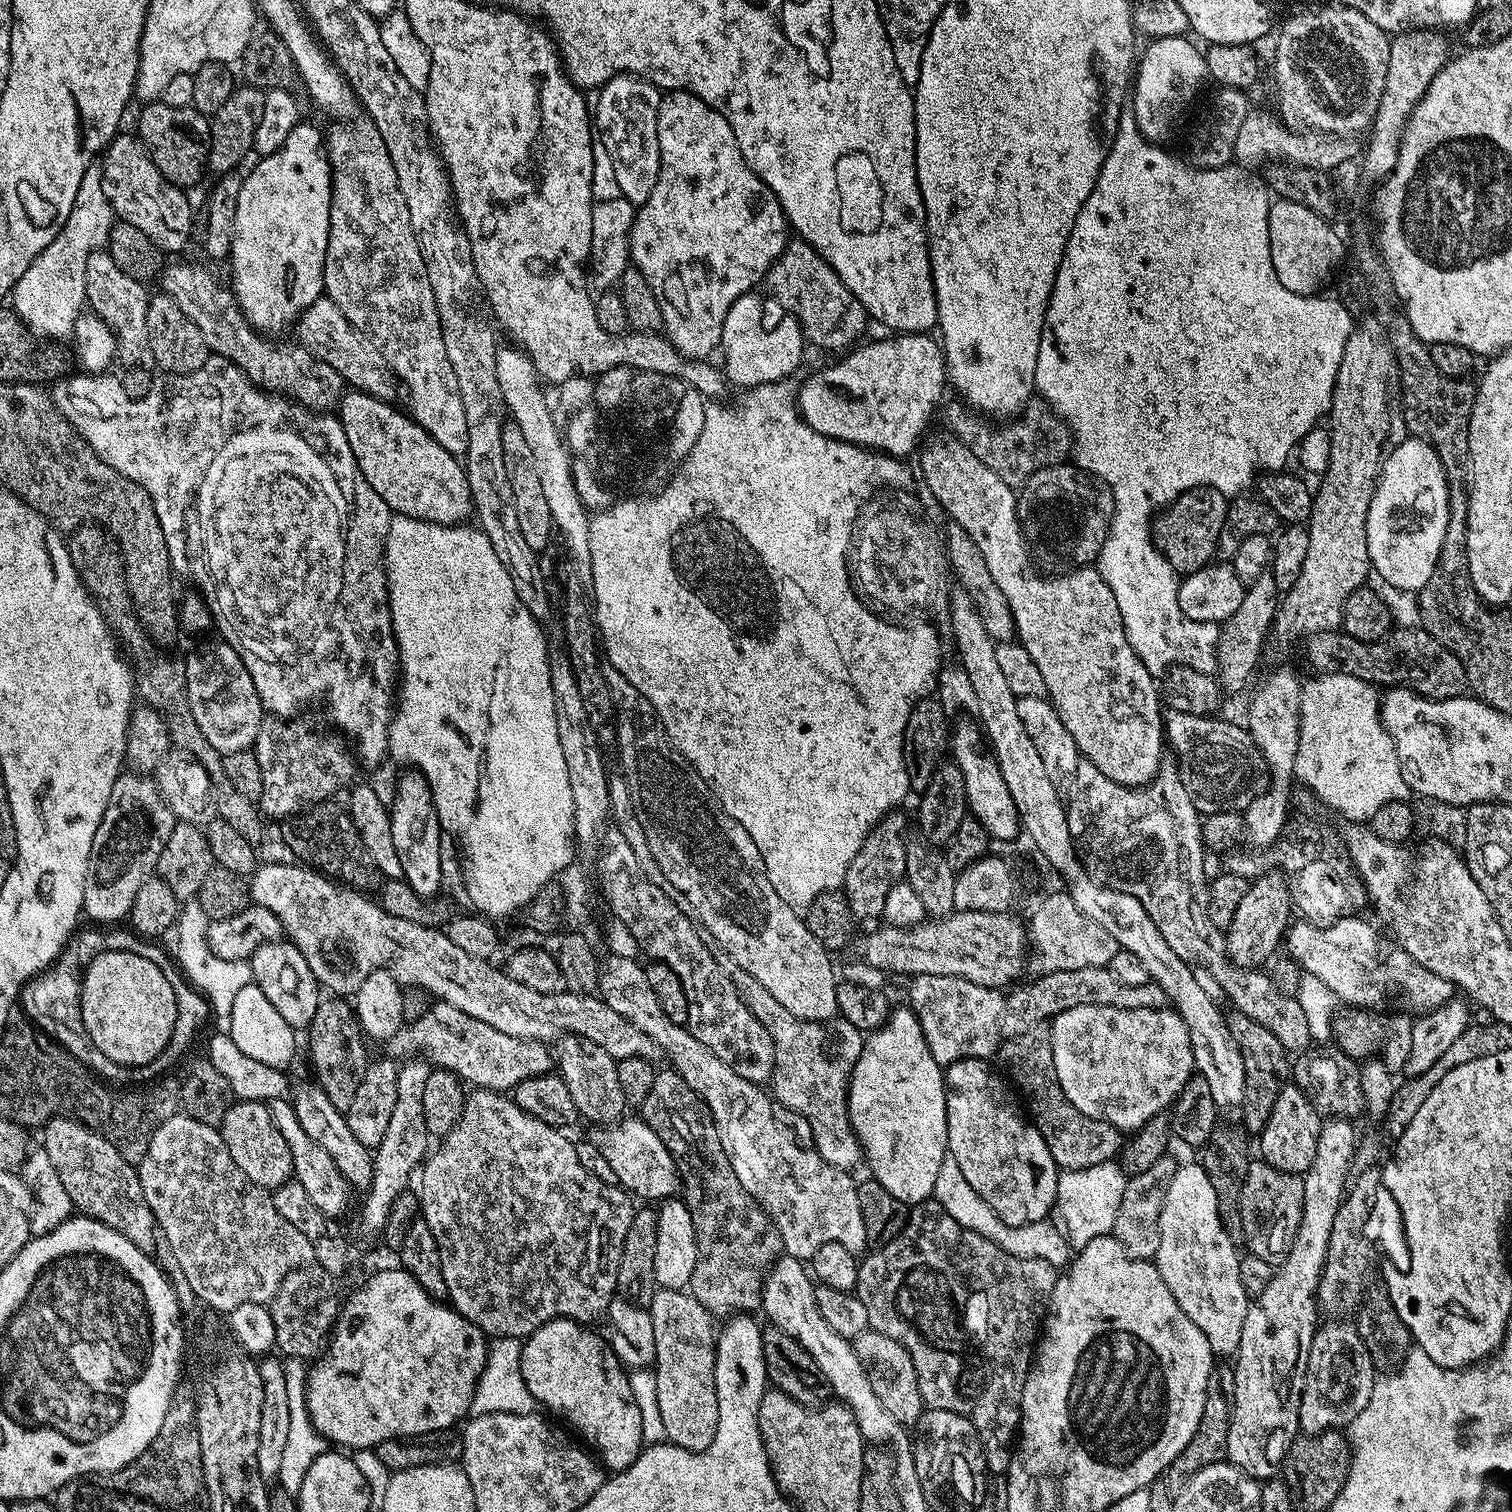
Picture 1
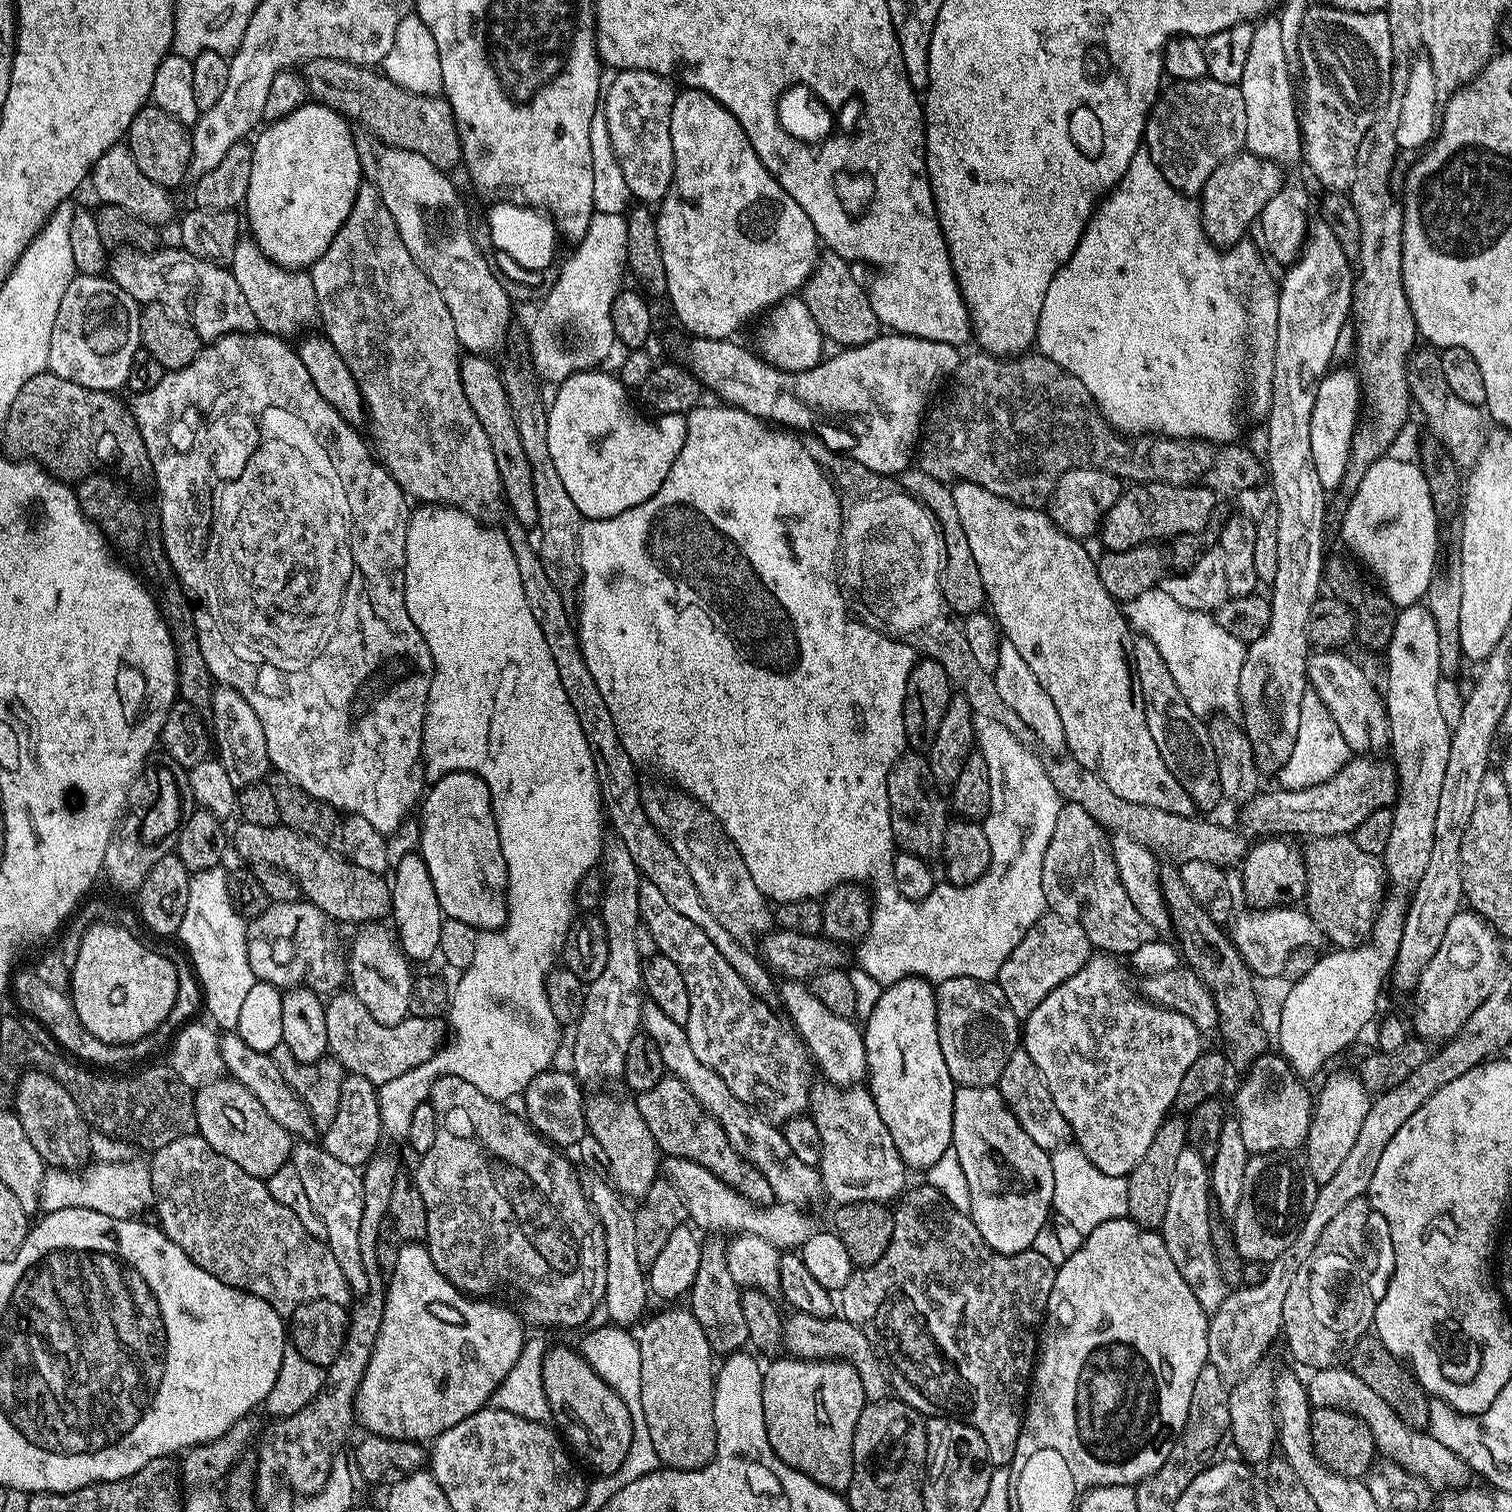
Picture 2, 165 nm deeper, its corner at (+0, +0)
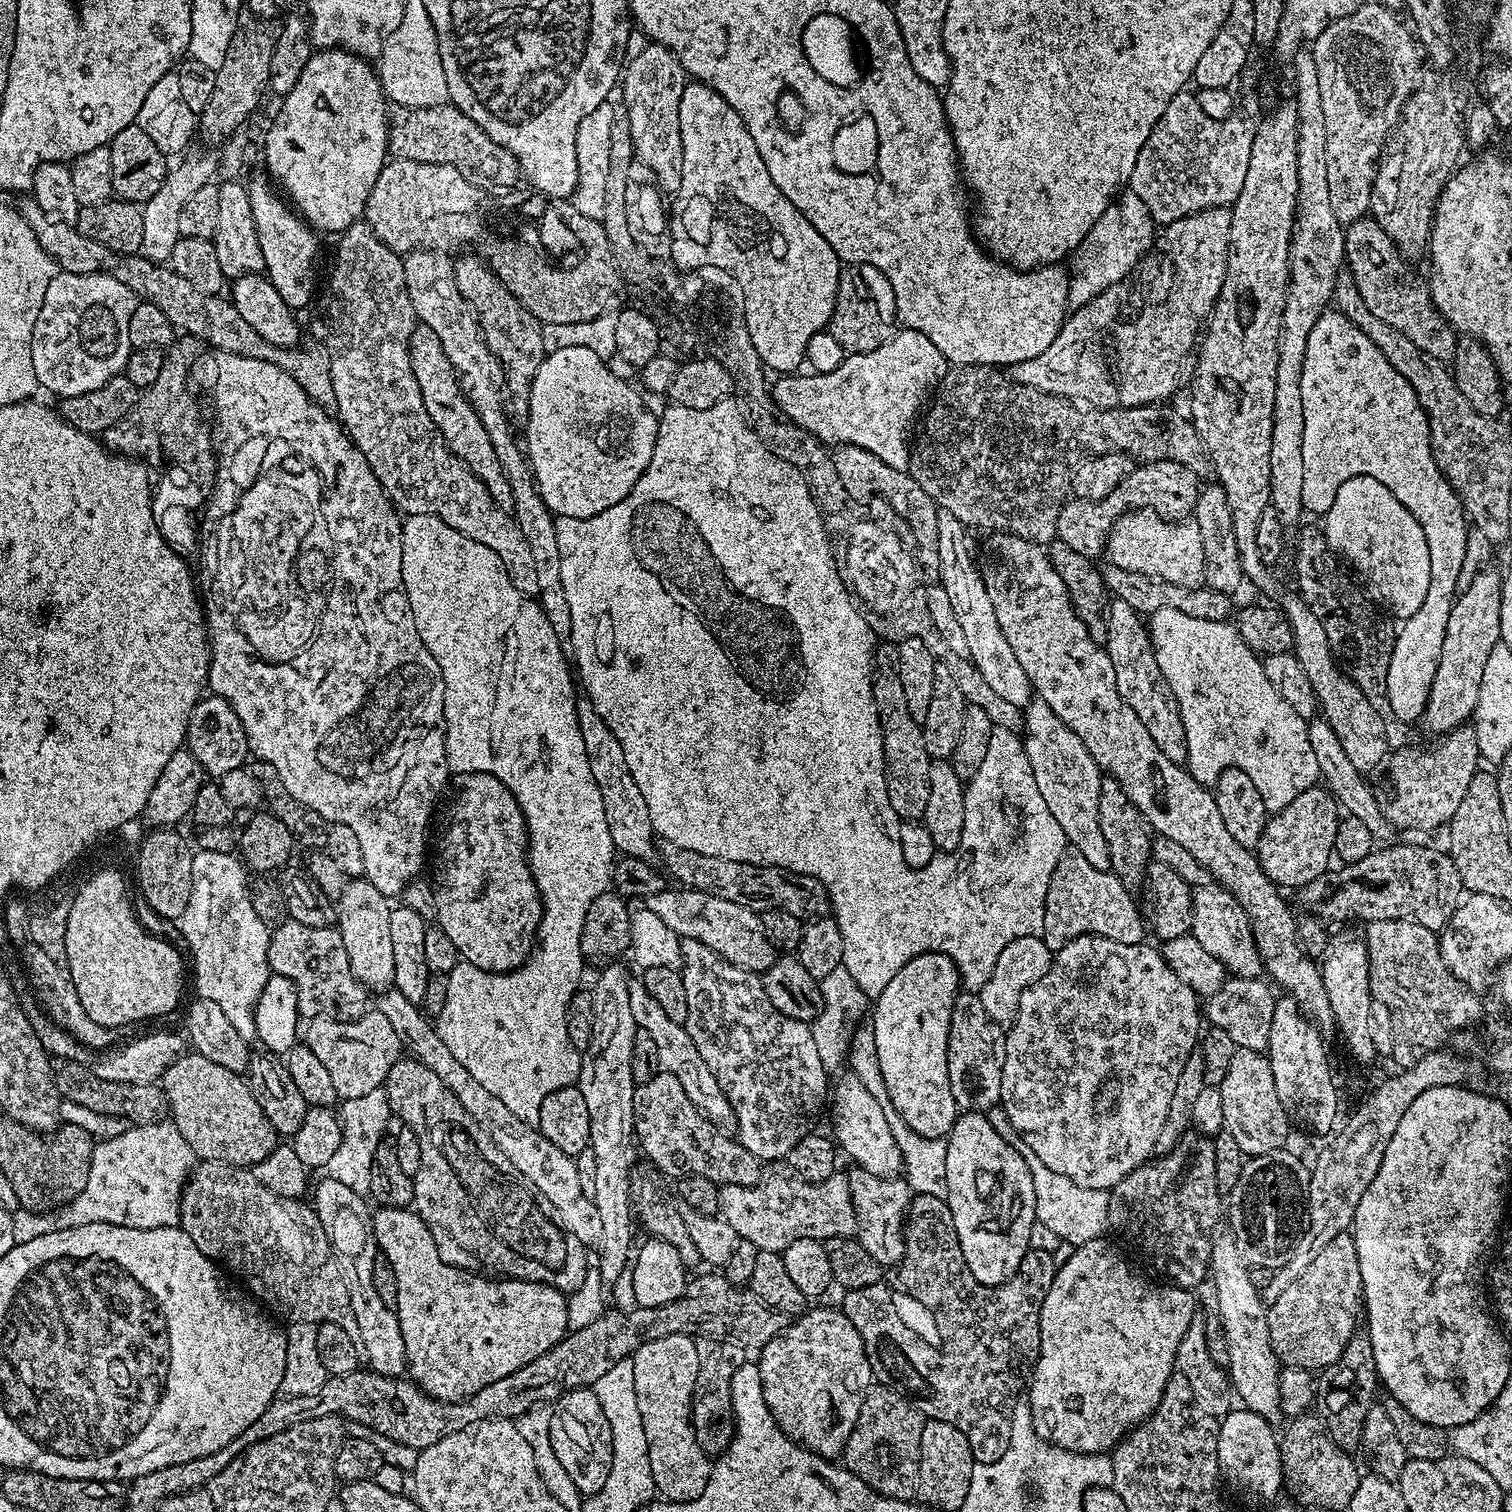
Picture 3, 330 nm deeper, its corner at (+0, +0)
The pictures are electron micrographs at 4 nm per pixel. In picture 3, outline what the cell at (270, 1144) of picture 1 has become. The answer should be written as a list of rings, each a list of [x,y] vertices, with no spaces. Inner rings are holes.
[[[195,1050],[178,1057],[164,1072],[162,1089],[171,1123],[190,1142],[201,1161],[215,1160],[251,1169],[276,1149],[278,1137],[262,1106],[252,1093],[252,1085],[241,1073],[226,1070],[218,1062],[200,1056]]]

